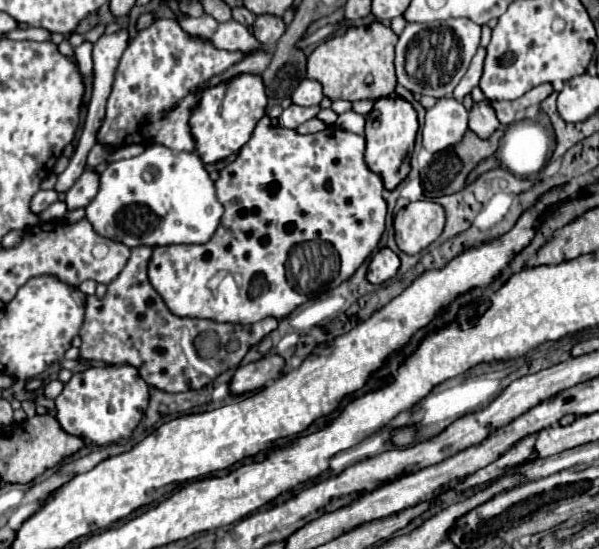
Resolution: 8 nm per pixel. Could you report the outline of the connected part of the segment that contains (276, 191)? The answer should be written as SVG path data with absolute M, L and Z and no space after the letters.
M263 116L255 130L251 140L241 148L237 158L225 166L219 172L219 180L215 182L219 202L225 208L225 214L221 216L221 224L215 232L215 236L201 246L195 244L181 244L181 246L157 246L153 248L153 256L149 262L149 280L153 288L161 294L165 300L167 308L177 314L177 316L187 316L187 318L209 318L215 322L231 322L231 324L253 324L263 318L285 318L289 316L297 306L309 300L309 292L323 292L337 288L341 282L353 276L353 272L363 264L363 260L377 248L381 234L385 230L385 214L387 214L387 204L383 200L383 182L381 178L371 172L363 160L365 154L365 138L353 132L347 132L339 126L329 126L323 132L317 134L297 134L295 130L289 128L271 128L269 116Z

